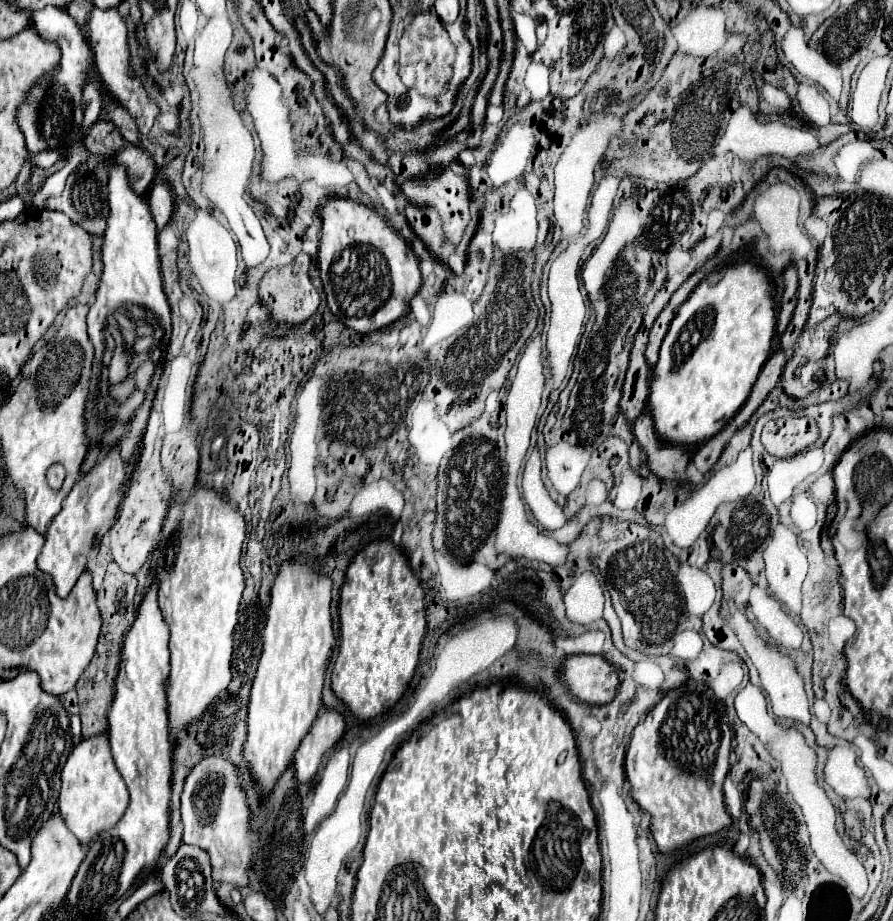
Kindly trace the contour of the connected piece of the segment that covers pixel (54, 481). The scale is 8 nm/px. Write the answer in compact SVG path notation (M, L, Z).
M53 464L46 472L48 483L53 489L59 490L64 482L66 471L61 464Z

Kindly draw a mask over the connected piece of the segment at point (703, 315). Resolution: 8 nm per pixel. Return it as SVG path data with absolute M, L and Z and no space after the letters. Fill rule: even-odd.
M736 262L704 278L674 316L666 332L666 338L660 346L658 364L654 366L648 404L658 434L664 440L678 446L706 442L710 436L718 434L726 426L726 422L742 408L742 404L750 394L750 388L754 386L762 370L762 364L768 360L772 350L774 326L776 326L776 302L770 278L756 264ZM694 332L700 334L696 346L690 344Z

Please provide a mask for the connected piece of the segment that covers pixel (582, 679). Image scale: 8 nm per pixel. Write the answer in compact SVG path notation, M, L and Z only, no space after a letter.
M570 656L564 660L564 680L578 702L590 706L610 704L618 694L618 670L604 656Z

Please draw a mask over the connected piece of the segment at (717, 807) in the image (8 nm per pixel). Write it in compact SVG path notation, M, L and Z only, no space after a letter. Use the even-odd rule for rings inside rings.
M682 684L680 688L670 690L658 706L654 706L644 722L640 722L632 732L632 742L626 752L626 776L632 784L632 798L652 816L652 838L658 844L660 852L672 852L678 846L684 846L700 836L714 834L730 826L730 816L724 810L722 782L728 772L730 760L730 740L732 730L726 722L724 706L714 696L706 684Z

